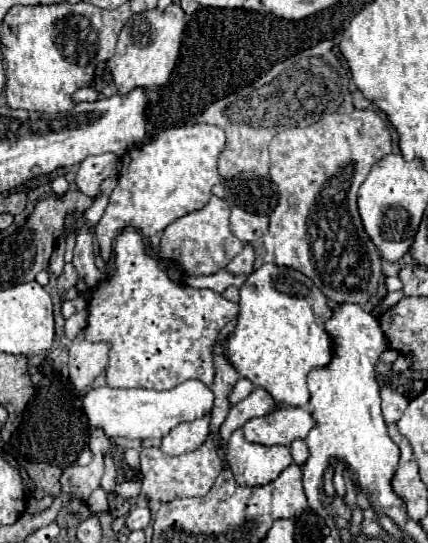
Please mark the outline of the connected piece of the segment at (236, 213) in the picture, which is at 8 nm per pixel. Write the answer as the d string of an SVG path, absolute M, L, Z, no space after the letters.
M233 207L231 209L231 231L237 239L241 239L243 243L251 243L257 241L261 235L267 233L267 223L269 219L265 215L253 215L247 213L241 207Z

